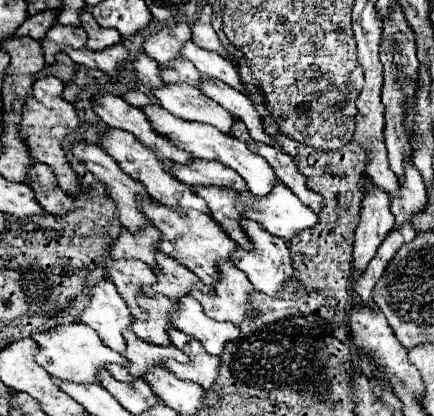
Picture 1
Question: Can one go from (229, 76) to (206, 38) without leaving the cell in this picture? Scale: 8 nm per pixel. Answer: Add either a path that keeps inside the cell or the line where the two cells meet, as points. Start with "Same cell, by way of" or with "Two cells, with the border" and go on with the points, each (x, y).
Two cells, with the border (191, 41), (193, 41), (197, 46), (204, 48), (205, 50), (212, 50), (218, 52), (221, 56), (227, 57)

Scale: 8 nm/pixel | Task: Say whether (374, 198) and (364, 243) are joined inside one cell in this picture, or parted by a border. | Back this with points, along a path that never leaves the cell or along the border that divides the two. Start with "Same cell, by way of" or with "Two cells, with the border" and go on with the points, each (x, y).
Same cell, by way of (368, 222)

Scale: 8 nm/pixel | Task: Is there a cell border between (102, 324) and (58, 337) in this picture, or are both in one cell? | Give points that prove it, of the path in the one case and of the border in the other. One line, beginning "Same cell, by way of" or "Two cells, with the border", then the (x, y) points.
Two cells, with the border (81, 321), (97, 332), (105, 346), (124, 355)

